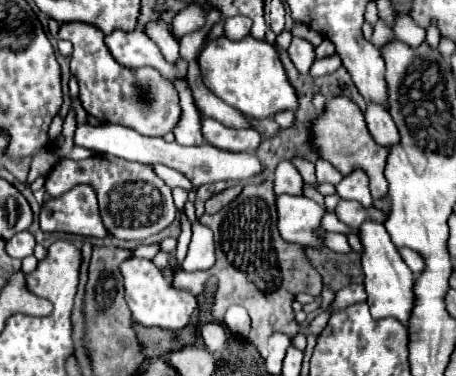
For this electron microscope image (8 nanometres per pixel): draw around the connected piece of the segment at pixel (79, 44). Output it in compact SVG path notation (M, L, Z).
M70 22L62 24L58 32L60 40L70 40L74 46L70 72L78 78L80 84L80 102L88 114L102 122L130 126L144 136L164 138L164 134L172 132L182 116L178 90L174 84L164 78L156 68L124 68L120 66L110 50L104 44L104 34L96 26Z

